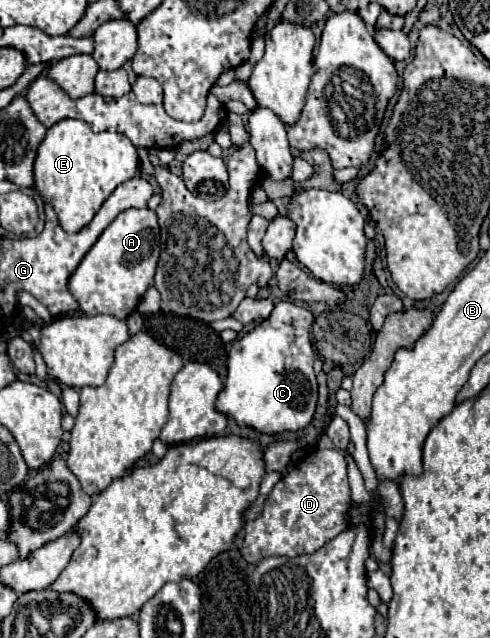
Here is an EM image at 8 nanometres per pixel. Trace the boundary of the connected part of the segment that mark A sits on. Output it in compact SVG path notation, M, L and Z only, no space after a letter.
M128 209L120 213L98 237L92 249L68 279L68 289L76 297L84 315L114 315L126 319L136 309L142 295L154 283L154 271L160 255L160 229L156 213L150 209Z

